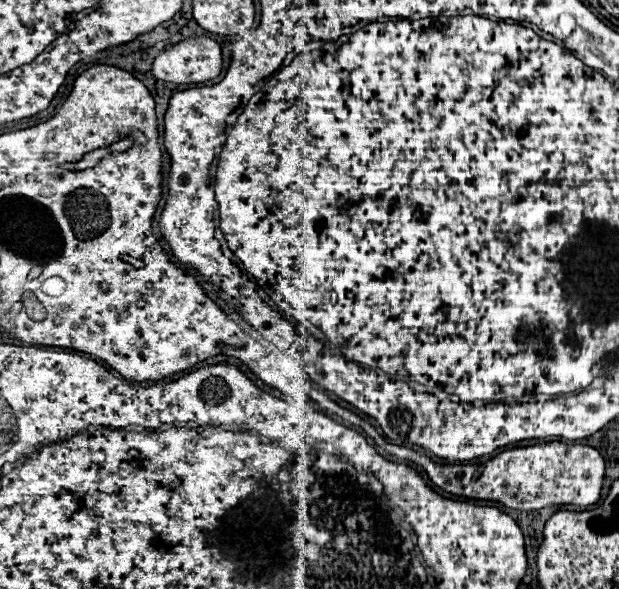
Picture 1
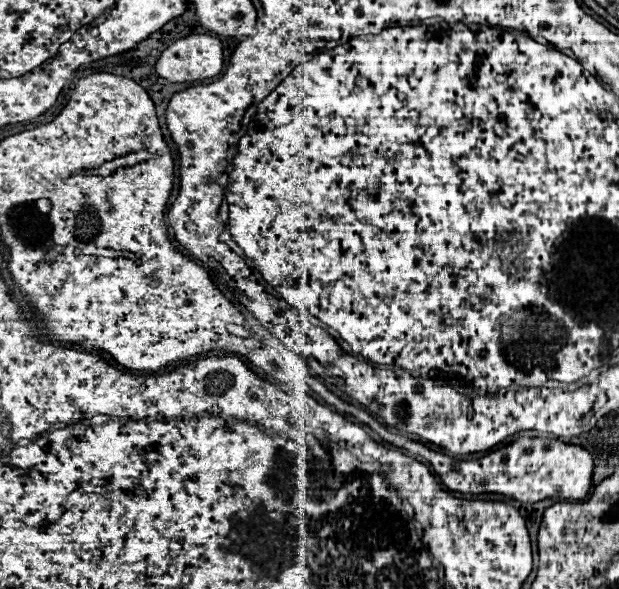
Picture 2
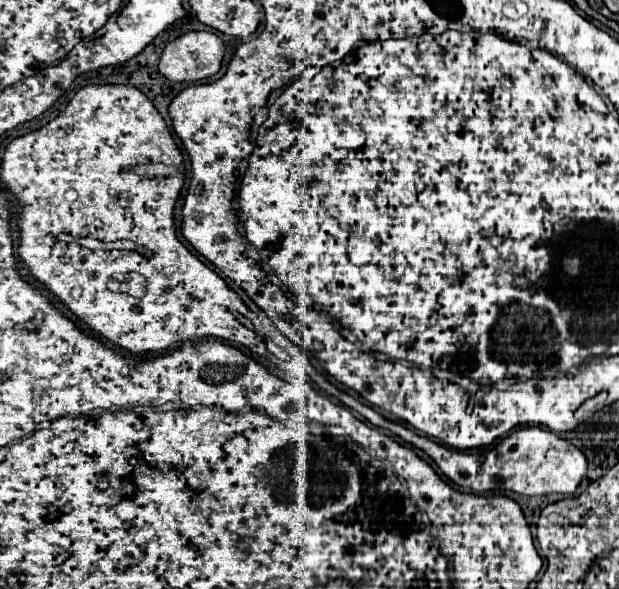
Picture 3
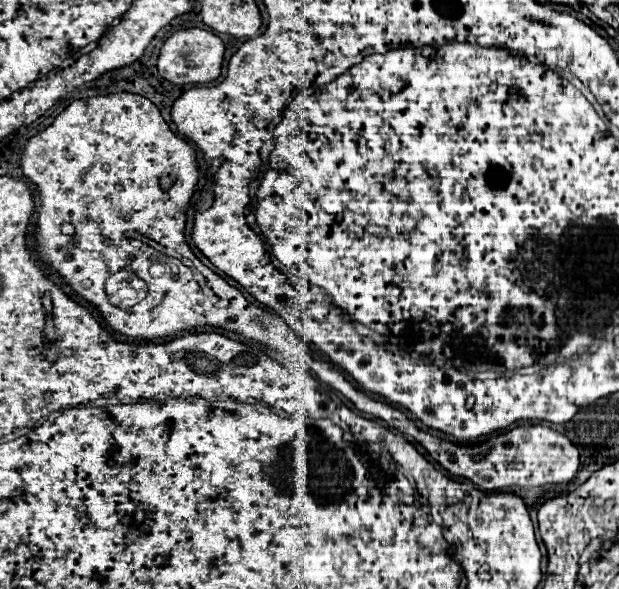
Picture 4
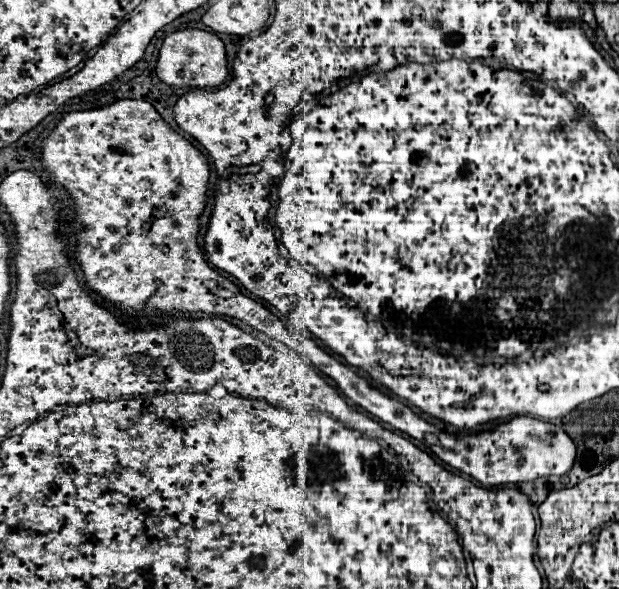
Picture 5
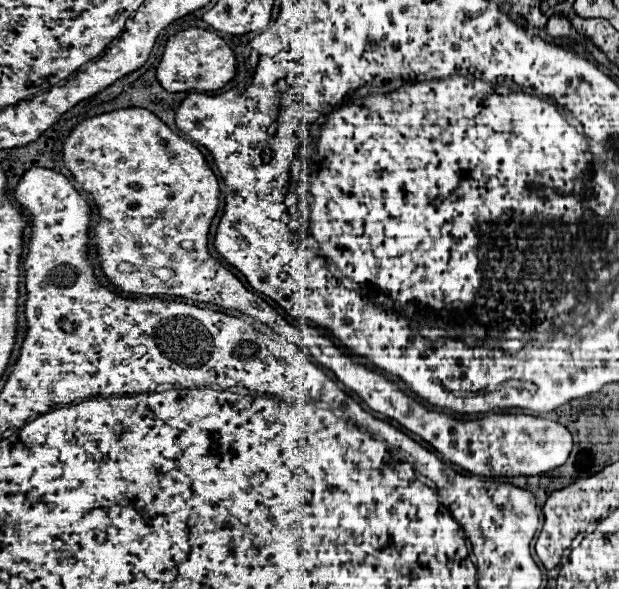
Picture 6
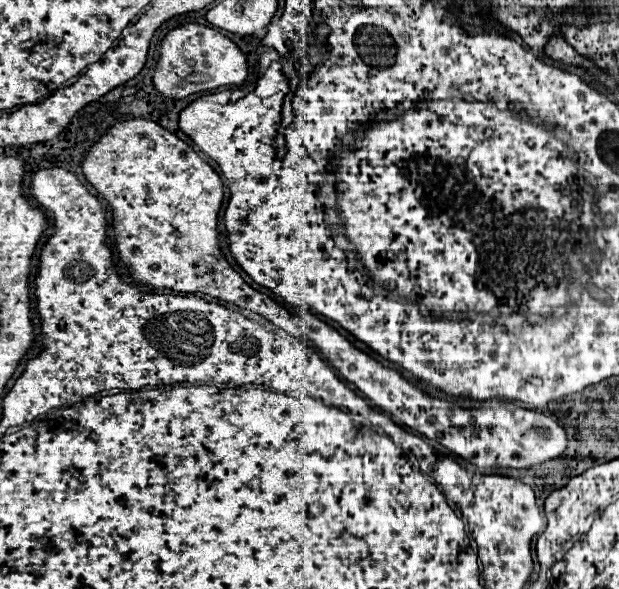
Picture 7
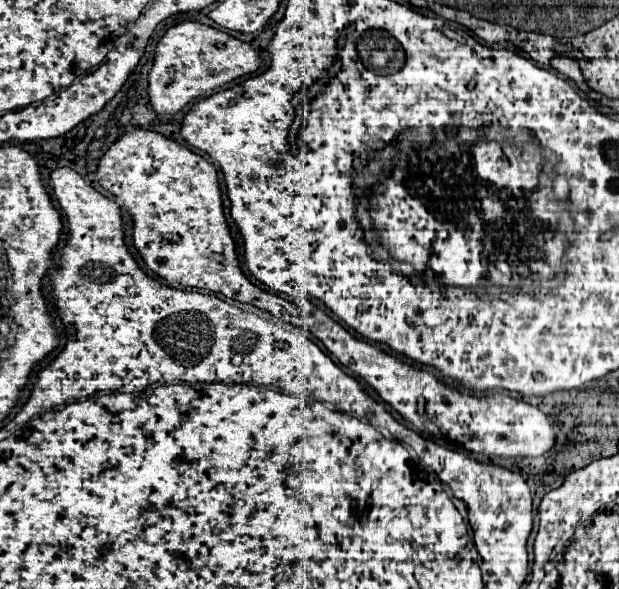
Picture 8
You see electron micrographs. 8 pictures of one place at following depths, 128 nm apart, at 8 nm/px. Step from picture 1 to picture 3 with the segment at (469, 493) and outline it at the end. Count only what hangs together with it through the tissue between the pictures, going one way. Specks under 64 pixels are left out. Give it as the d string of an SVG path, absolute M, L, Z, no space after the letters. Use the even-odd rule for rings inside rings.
M314 368L308 372L308 376L312 378L312 382L316 382L322 390L326 390L328 394L336 396L344 406L354 408L356 412L360 412L366 420L370 420L374 426L386 428L390 432L394 432L396 436L400 436L404 442L414 444L416 448L424 450L434 462L438 462L436 466L442 470L444 476L448 476L454 484L462 486L462 488L470 488L472 492L484 492L484 490L494 490L494 488L502 488L502 490L512 490L524 496L544 496L544 494L574 494L576 488L580 486L582 478L586 476L588 470L588 460L586 456L572 444L568 444L566 440L554 436L552 432L540 430L540 428L524 428L520 432L514 432L512 436L504 438L496 448L488 450L482 456L472 456L472 454L458 454L452 452L436 442L430 442L426 438L416 436L414 432L406 430L400 424L394 424L390 420L386 420L384 416L380 416L378 412L374 412L372 408L356 402L352 396L344 394L342 390L338 390L336 386L332 386L324 376L320 376Z

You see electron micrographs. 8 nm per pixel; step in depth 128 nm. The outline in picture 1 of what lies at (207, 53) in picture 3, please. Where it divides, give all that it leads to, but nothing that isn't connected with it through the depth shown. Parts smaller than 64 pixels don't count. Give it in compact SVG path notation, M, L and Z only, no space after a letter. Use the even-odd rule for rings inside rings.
M188 38L156 56L152 74L174 84L206 82L222 72L220 44L212 38Z

